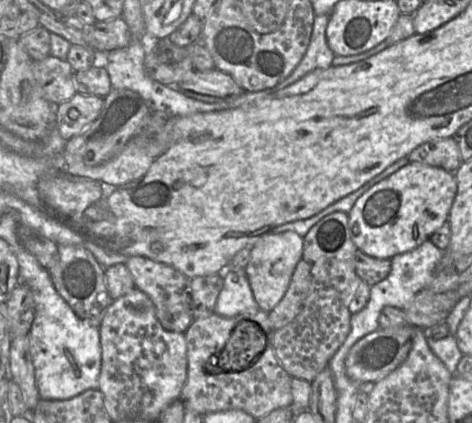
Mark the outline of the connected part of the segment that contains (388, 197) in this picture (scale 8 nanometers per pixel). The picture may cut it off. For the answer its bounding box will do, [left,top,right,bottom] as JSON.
[348,162,456,259]

